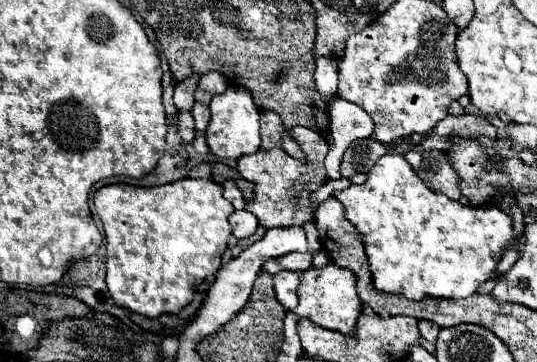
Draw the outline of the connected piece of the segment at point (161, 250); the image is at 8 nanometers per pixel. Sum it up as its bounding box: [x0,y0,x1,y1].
[94,178,234,318]

